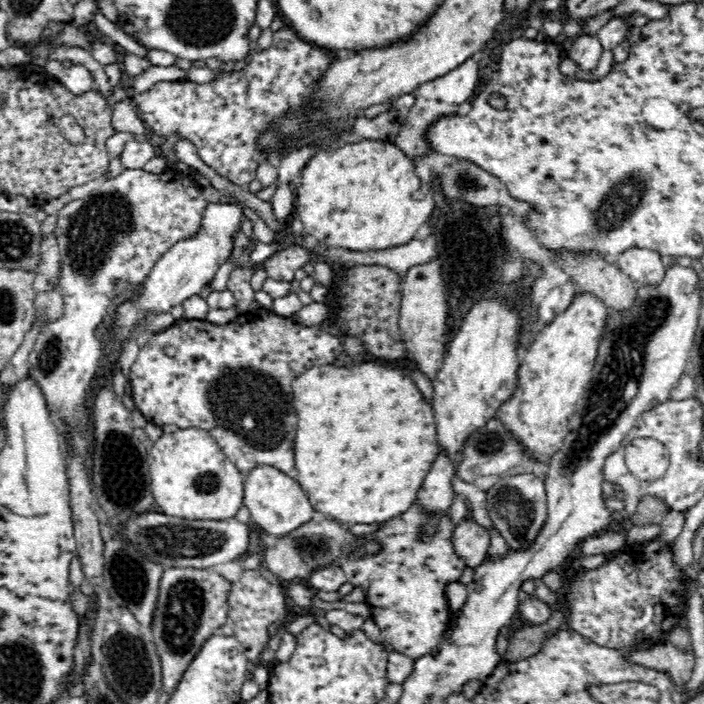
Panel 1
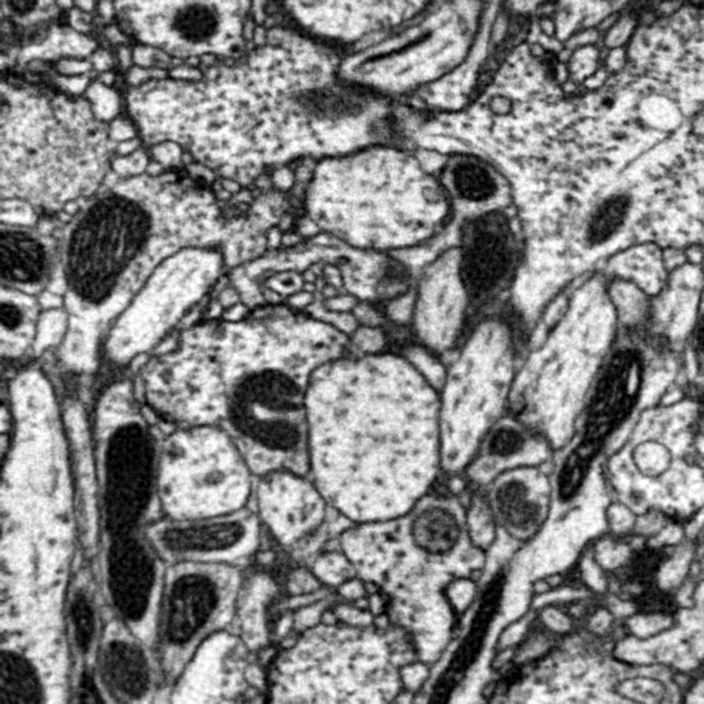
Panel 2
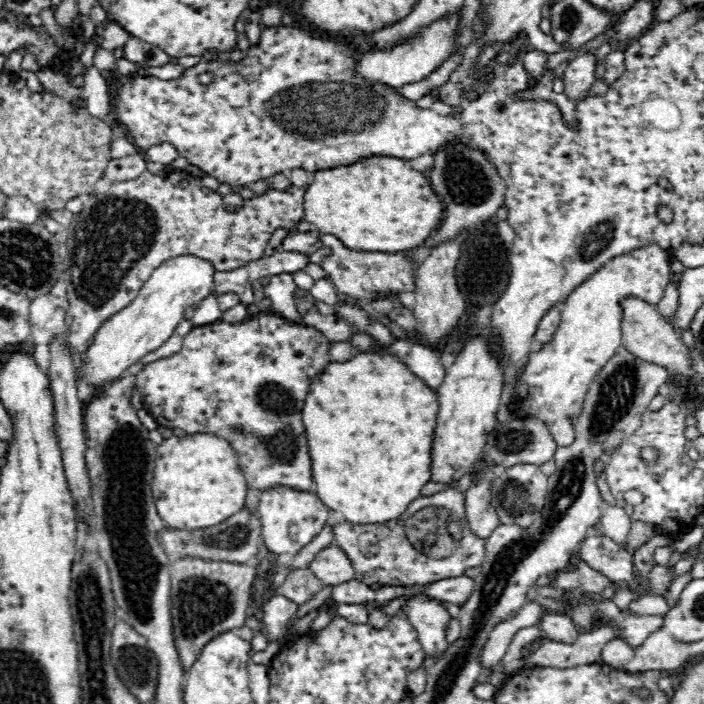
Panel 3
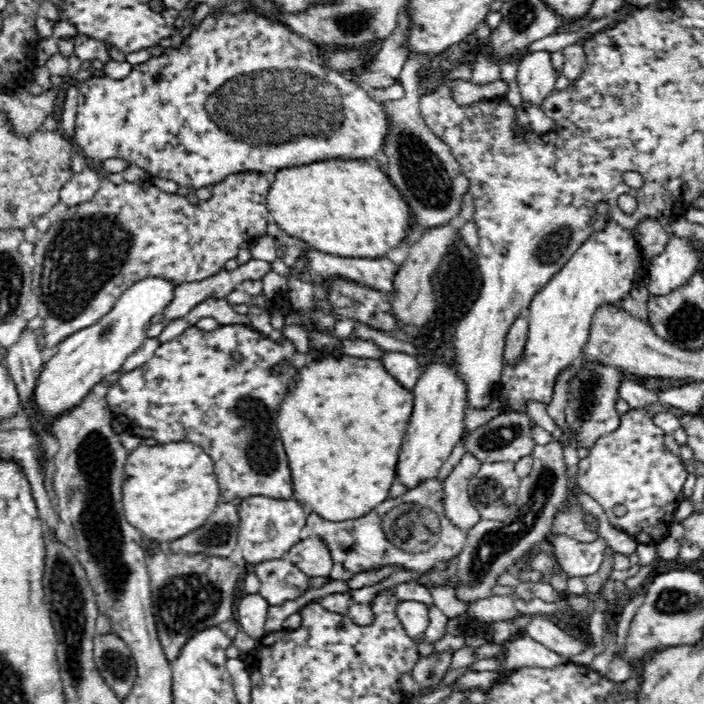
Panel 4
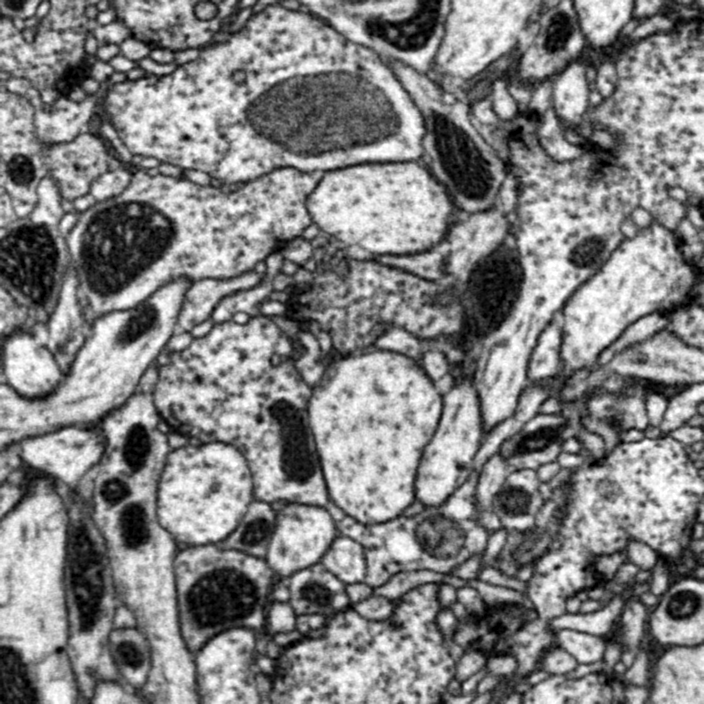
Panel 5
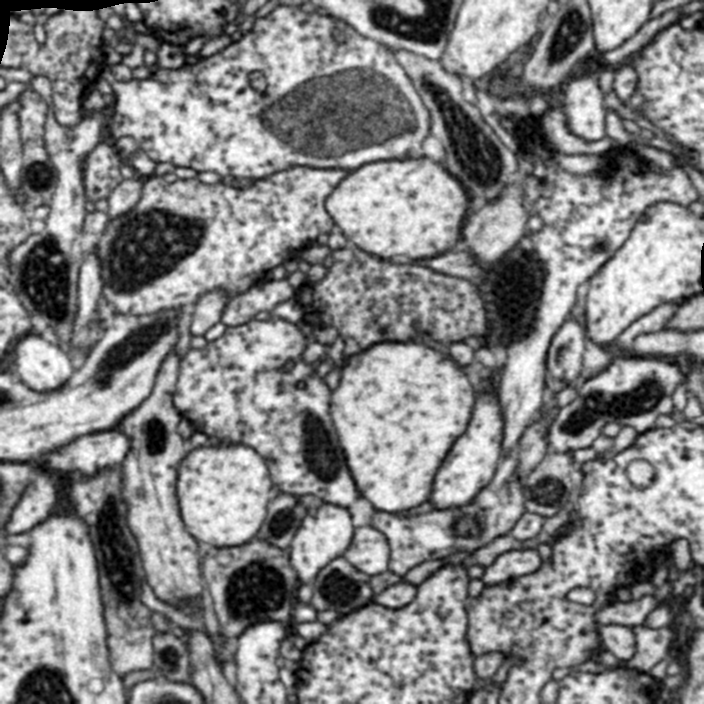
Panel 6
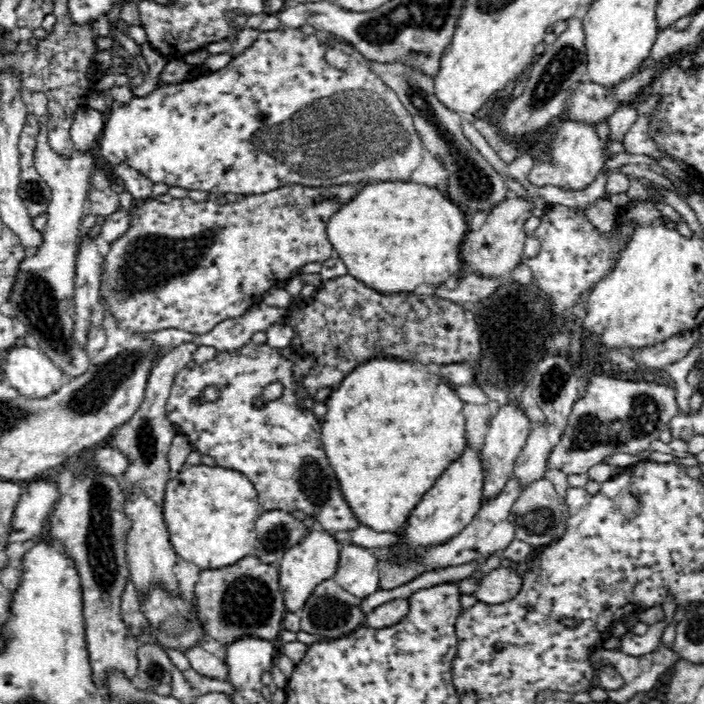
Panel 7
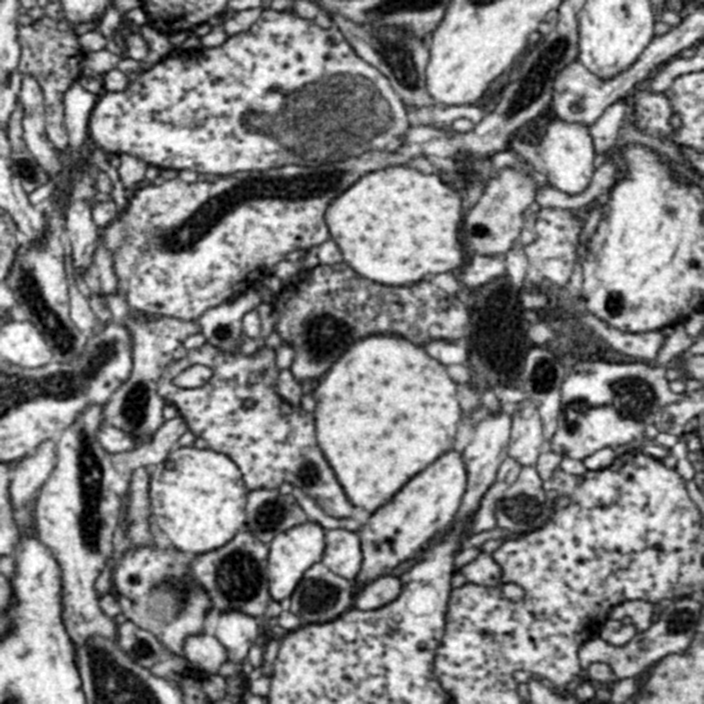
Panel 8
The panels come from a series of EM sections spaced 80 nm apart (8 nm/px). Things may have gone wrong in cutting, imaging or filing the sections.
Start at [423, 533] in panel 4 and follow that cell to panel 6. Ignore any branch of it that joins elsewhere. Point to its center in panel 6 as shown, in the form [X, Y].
[429, 537]

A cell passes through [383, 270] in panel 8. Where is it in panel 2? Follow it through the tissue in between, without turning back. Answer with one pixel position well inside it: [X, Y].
[383, 199]

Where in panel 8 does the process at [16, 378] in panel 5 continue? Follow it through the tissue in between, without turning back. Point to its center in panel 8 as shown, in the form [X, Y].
[22, 344]

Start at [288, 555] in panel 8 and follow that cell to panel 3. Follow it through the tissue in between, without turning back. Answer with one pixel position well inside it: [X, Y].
[290, 519]

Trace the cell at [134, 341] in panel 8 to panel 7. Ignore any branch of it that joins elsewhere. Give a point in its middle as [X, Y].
[146, 438]

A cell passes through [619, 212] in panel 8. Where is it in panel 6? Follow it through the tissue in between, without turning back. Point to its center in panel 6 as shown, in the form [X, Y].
[674, 254]

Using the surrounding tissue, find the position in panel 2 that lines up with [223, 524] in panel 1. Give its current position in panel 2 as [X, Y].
[229, 519]

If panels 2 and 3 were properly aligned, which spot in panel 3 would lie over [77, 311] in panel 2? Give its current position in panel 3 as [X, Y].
[74, 310]

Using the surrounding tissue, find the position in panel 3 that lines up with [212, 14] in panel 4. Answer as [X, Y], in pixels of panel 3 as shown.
[270, 20]

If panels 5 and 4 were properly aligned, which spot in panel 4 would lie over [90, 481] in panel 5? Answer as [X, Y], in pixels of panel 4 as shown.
[53, 484]

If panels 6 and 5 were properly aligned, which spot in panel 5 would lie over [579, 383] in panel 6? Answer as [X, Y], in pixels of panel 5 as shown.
[553, 399]

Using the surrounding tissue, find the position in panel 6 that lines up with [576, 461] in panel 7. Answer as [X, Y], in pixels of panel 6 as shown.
[587, 434]

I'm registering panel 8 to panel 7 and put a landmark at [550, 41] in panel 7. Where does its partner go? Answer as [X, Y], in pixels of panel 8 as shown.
[545, 27]

